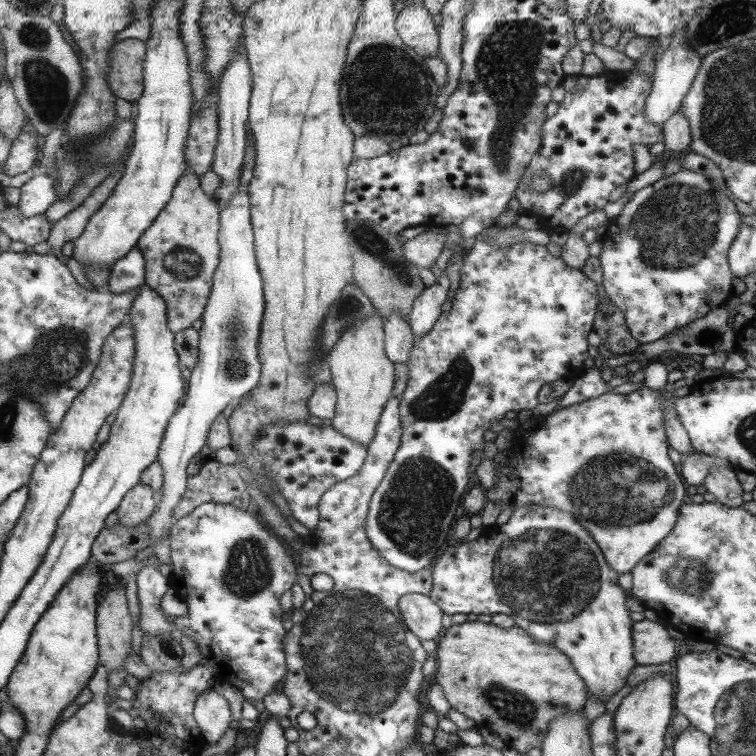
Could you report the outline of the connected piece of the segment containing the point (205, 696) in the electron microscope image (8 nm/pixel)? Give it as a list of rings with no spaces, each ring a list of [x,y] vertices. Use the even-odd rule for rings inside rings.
[[[212,688],[206,689],[197,697],[193,718],[199,728],[199,734],[211,746],[227,730],[227,722],[229,722],[227,702]]]

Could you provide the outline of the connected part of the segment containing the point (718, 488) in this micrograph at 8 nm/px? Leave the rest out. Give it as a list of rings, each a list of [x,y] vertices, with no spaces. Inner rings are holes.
[[[713,466],[709,475],[705,477],[702,484],[705,492],[712,494],[715,502],[727,507],[741,507],[743,494],[737,475],[731,468],[725,466]]]

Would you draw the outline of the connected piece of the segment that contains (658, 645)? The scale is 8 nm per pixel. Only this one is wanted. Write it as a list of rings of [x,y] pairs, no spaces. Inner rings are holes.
[[[648,619],[633,621],[632,639],[635,661],[642,665],[669,662],[675,656],[675,642],[663,624],[659,626]]]

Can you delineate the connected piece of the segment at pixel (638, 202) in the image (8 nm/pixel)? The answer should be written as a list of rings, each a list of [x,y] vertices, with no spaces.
[[[683,170],[675,174],[669,174],[658,179],[654,183],[635,191],[629,201],[623,205],[619,215],[610,219],[605,225],[604,233],[600,236],[599,242],[601,253],[597,257],[602,271],[602,285],[605,290],[606,299],[613,303],[623,315],[626,327],[630,335],[640,344],[653,342],[669,334],[673,329],[685,326],[688,322],[695,321],[705,316],[713,309],[723,306],[733,295],[730,280],[734,277],[728,265],[728,250],[732,245],[733,237],[739,229],[739,214],[731,200],[727,200],[719,189],[713,190],[706,177],[694,171]]]

